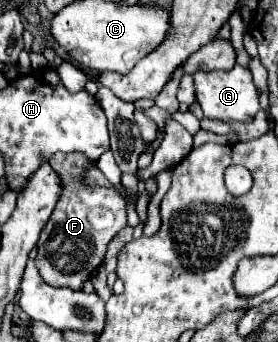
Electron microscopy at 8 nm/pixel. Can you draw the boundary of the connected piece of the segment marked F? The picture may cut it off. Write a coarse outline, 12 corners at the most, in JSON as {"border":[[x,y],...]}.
{"border":[[56,153],[64,193],[40,233],[48,285],[80,291],[126,227],[114,189],[80,183],[94,161]]}

